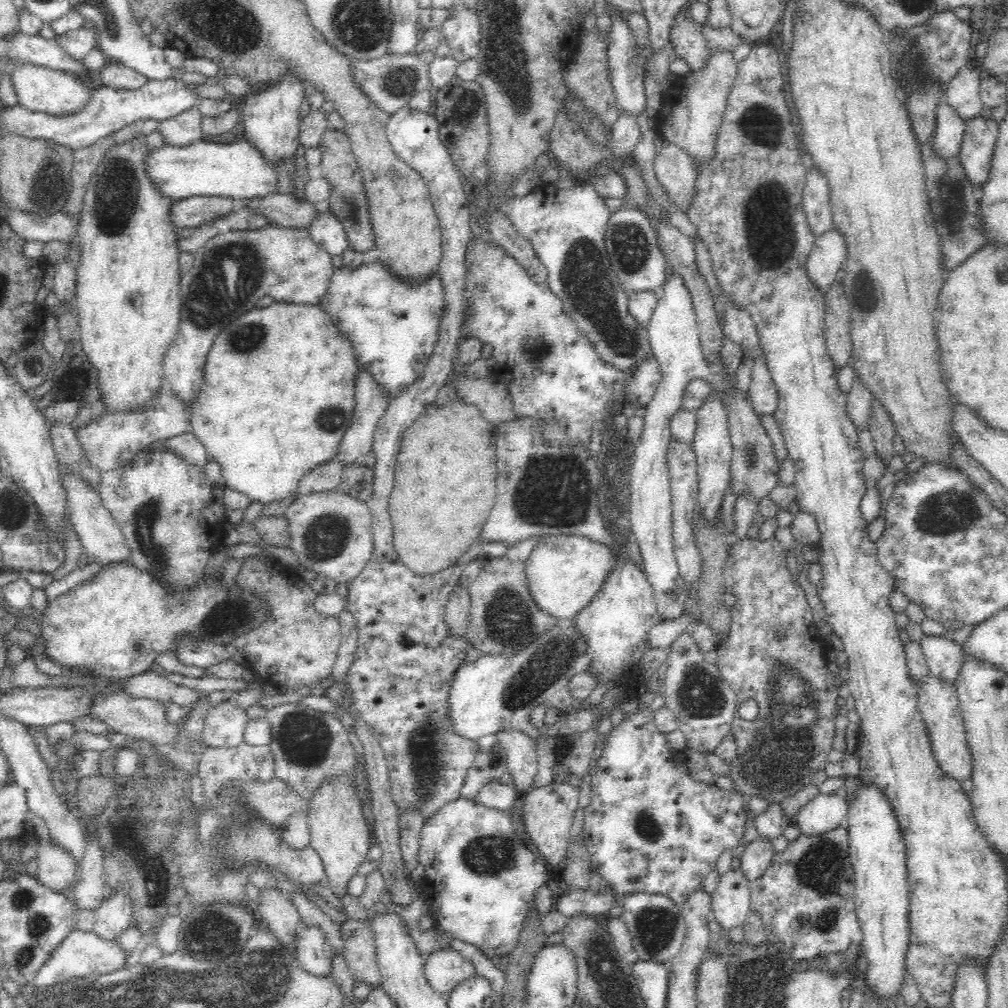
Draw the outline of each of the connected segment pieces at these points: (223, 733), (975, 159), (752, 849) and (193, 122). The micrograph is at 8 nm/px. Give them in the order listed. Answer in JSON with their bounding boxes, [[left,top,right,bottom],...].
[[201,699,249,748],[958,115,1000,186],[741,836,775,881],[157,104,204,147]]

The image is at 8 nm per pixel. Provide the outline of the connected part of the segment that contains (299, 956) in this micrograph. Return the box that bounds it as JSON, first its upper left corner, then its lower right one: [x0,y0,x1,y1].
[296,922,335,978]

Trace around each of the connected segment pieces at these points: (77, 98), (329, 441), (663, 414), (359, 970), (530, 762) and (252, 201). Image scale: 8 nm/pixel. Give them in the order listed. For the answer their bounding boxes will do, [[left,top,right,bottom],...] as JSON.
[[11,60,94,114],[189,301,359,504],[627,264,730,620],[340,919,382,987],[495,728,537,792],[242,192,326,229]]

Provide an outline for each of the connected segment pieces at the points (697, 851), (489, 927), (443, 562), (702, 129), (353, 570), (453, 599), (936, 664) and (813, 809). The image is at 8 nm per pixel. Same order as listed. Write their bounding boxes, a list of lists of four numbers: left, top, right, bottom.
[[582,707,750,905],[418,798,555,959],[388,396,497,574],[654,51,737,173],[283,487,374,584],[446,584,471,638],[919,635,961,682],[793,794,847,834]]

